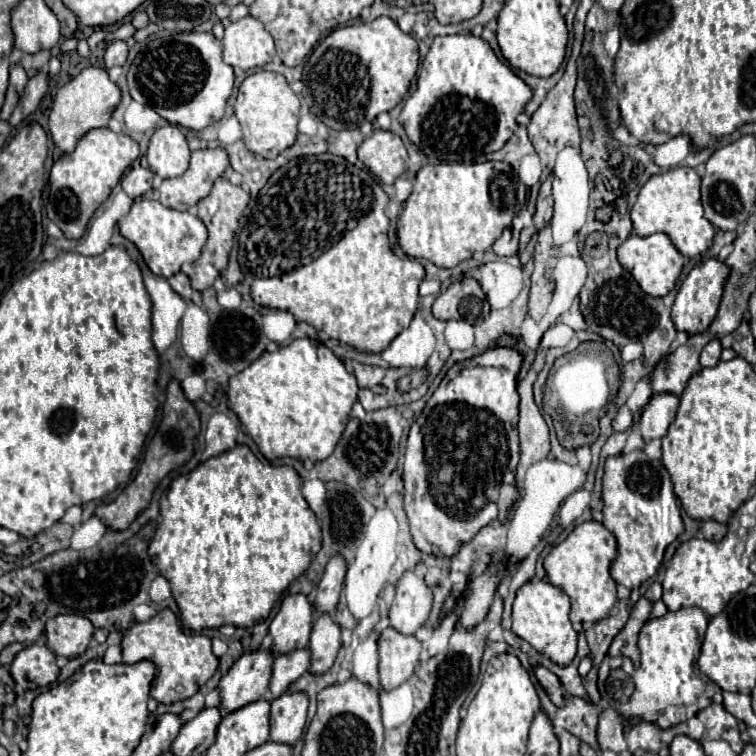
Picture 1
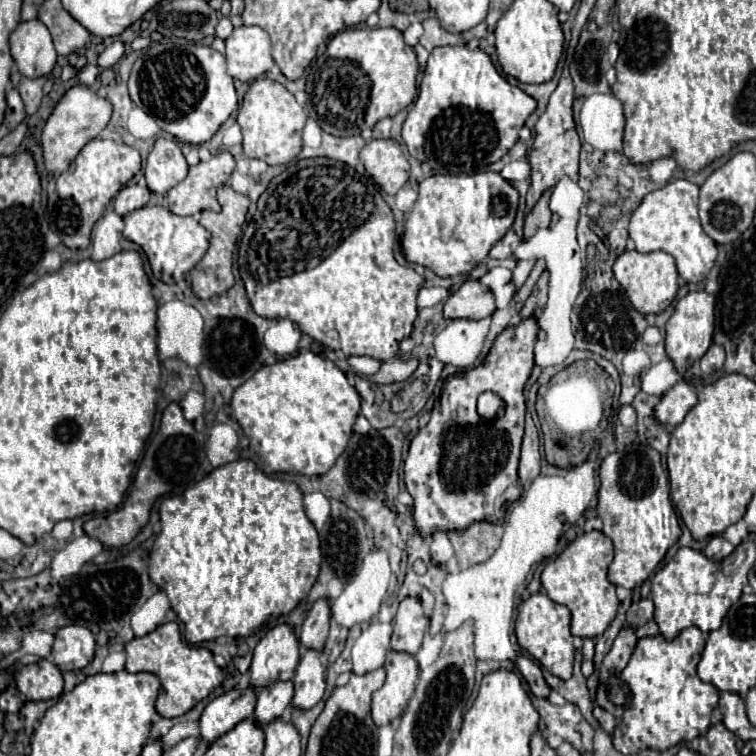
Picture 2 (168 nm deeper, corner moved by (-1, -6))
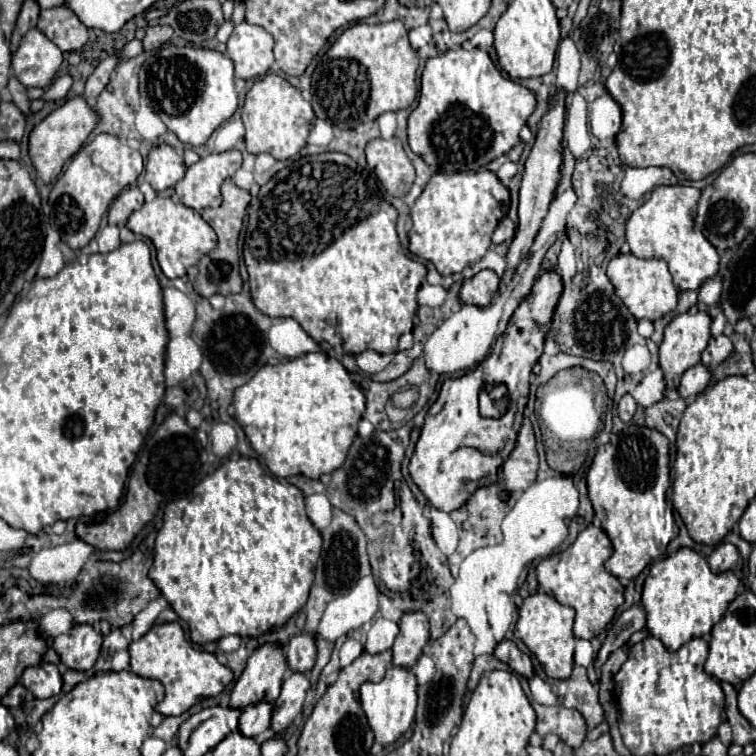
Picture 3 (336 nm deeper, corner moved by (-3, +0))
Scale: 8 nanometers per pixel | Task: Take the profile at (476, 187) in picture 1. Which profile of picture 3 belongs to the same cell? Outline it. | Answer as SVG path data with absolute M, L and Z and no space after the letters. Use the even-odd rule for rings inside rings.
M465 171L455 172L452 175L438 172L423 193L417 197L417 201L411 207L411 221L413 229L409 233L409 249L411 253L431 261L441 275L453 275L461 273L465 267L477 263L491 245L491 235L497 223L507 215L509 211L509 189L497 179L497 175L491 171Z

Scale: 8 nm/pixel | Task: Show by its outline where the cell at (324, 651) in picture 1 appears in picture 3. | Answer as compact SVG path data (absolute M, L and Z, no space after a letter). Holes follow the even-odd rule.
M289 673L283 679L281 695L273 705L273 717L271 717L271 729L275 733L285 731L295 717L301 713L305 695L309 691L309 679L303 673Z

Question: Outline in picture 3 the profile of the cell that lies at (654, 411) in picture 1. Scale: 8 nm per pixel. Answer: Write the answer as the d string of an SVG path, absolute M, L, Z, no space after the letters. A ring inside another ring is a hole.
M697 363L695 367L687 369L681 377L681 385L679 385L679 395L689 399L691 395L701 393L711 381L711 371L709 367L703 367L703 363Z

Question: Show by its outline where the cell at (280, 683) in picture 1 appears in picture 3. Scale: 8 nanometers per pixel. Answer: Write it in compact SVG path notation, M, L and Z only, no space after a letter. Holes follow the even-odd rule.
M267 701L245 707L239 717L239 727L237 727L239 733L245 737L259 737L269 729L271 713L273 713L273 705Z

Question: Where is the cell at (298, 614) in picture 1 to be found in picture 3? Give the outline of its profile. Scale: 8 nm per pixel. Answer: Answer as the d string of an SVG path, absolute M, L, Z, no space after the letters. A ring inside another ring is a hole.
M277 645L259 647L247 659L247 667L231 691L229 707L243 709L259 701L273 703L279 697L285 671L287 661L281 647Z

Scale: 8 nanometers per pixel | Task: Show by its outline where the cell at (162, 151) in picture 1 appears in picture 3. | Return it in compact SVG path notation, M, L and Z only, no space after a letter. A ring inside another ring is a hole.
M171 145L153 147L147 155L145 163L145 181L159 193L173 187L183 175L187 167L183 157Z

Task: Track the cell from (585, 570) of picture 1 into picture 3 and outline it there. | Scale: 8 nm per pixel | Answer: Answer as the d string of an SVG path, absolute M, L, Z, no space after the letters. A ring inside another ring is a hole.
M589 525L577 535L577 539L565 551L545 557L535 569L539 587L547 595L555 597L559 603L575 609L577 615L575 615L573 633L577 639L593 639L595 635L599 635L615 617L617 607L621 607L625 601L623 585L619 583L617 577L605 571L605 561L611 555L613 555L613 545L607 533L601 527Z

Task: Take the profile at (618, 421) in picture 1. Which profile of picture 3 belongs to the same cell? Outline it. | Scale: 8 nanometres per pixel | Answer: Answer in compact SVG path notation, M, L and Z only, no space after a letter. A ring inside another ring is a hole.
M623 395L623 399L621 399L621 401L619 401L619 405L617 405L617 411L619 411L621 421L629 423L629 421L631 421L631 417L633 417L633 413L635 413L635 409L637 409L635 399L633 399L631 395Z

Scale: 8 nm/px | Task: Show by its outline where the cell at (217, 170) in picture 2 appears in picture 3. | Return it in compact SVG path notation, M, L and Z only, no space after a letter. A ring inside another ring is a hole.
M239 151L213 153L199 159L195 165L187 167L185 177L175 185L179 201L191 209L219 207L221 203L221 183L241 167Z

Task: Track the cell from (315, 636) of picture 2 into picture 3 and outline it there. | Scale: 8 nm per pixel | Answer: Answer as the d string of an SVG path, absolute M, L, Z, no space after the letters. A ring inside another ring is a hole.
M297 635L285 647L287 665L295 673L309 673L315 663L315 653L315 637L311 635Z

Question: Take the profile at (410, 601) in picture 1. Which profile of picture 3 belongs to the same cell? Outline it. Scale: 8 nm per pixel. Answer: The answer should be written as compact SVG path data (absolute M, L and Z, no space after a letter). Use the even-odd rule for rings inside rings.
M421 611L405 613L399 621L399 635L393 645L393 665L411 669L429 641L429 621Z

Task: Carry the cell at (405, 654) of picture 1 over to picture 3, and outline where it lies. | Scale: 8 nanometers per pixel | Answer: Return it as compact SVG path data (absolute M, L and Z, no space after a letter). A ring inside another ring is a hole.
M389 667L387 675L379 683L363 683L359 689L359 701L367 715L367 723L375 733L375 743L383 747L393 745L413 723L417 707L417 681L409 669Z

